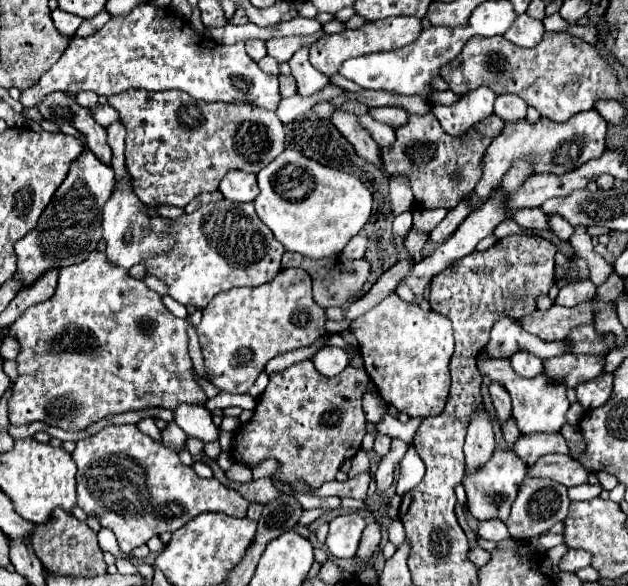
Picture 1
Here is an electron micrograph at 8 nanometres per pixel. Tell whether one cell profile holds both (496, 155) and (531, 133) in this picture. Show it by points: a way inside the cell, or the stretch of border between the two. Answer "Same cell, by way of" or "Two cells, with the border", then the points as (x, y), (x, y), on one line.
Same cell, by way of (513, 141)

